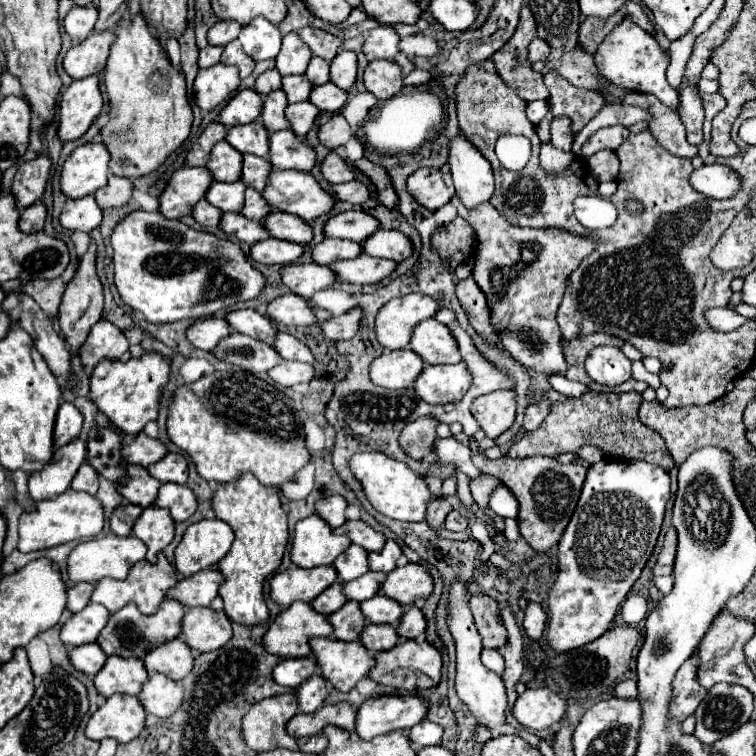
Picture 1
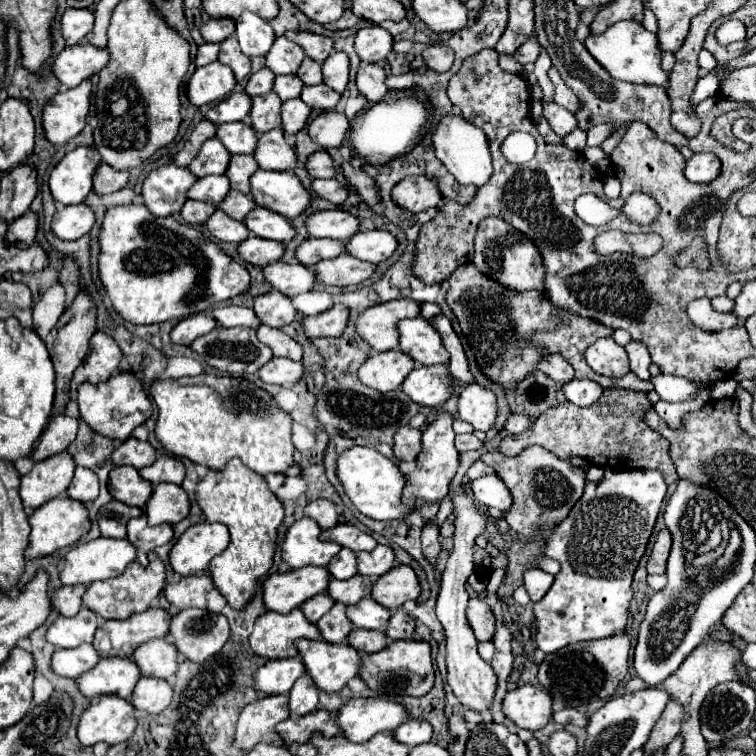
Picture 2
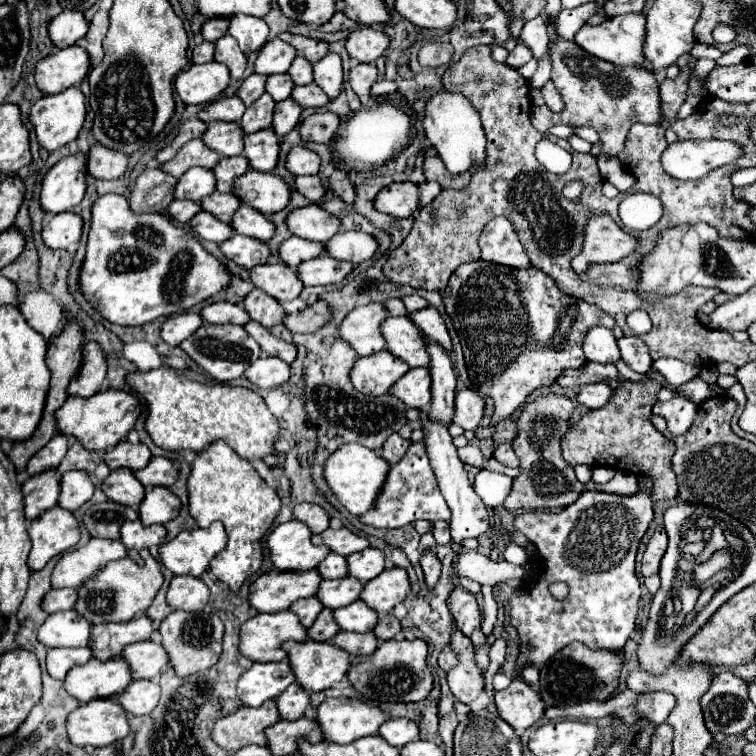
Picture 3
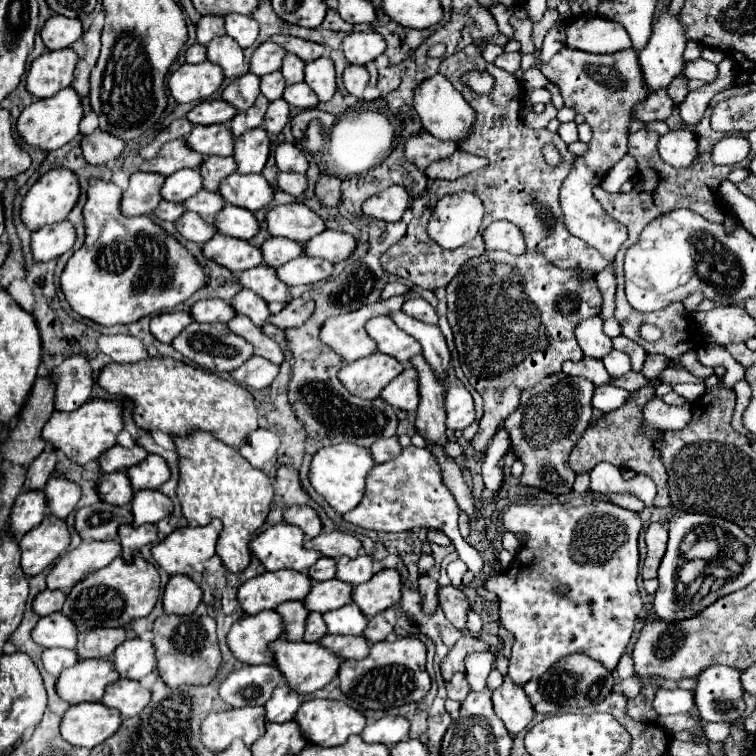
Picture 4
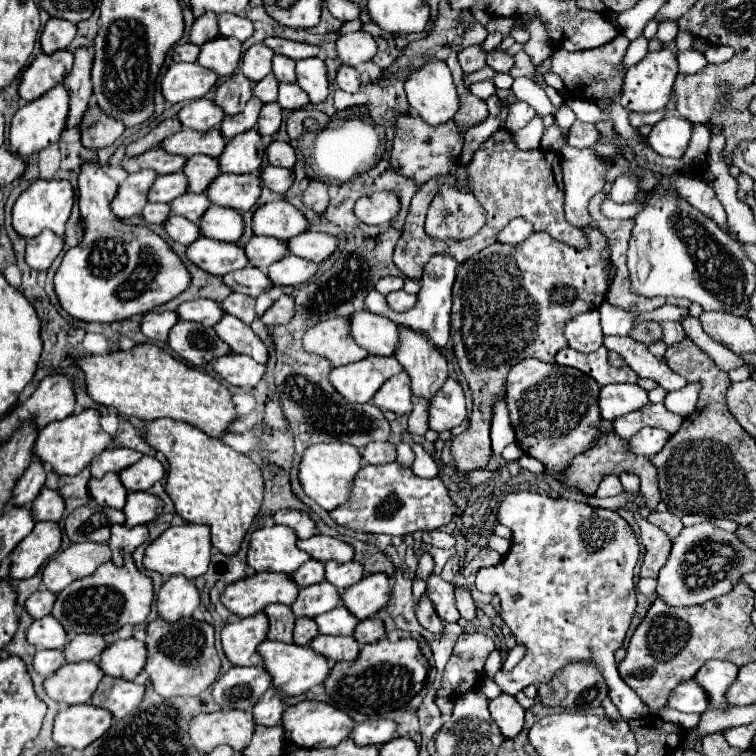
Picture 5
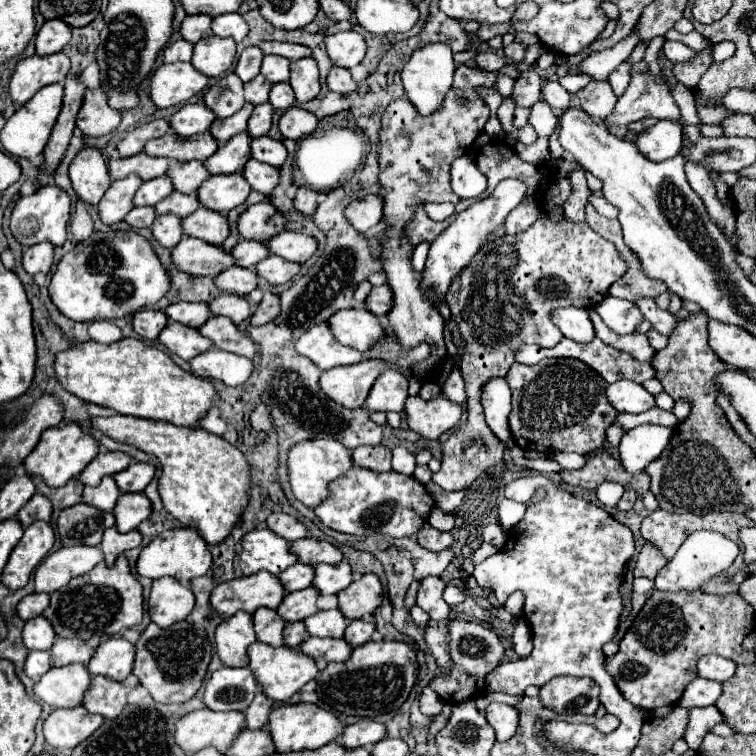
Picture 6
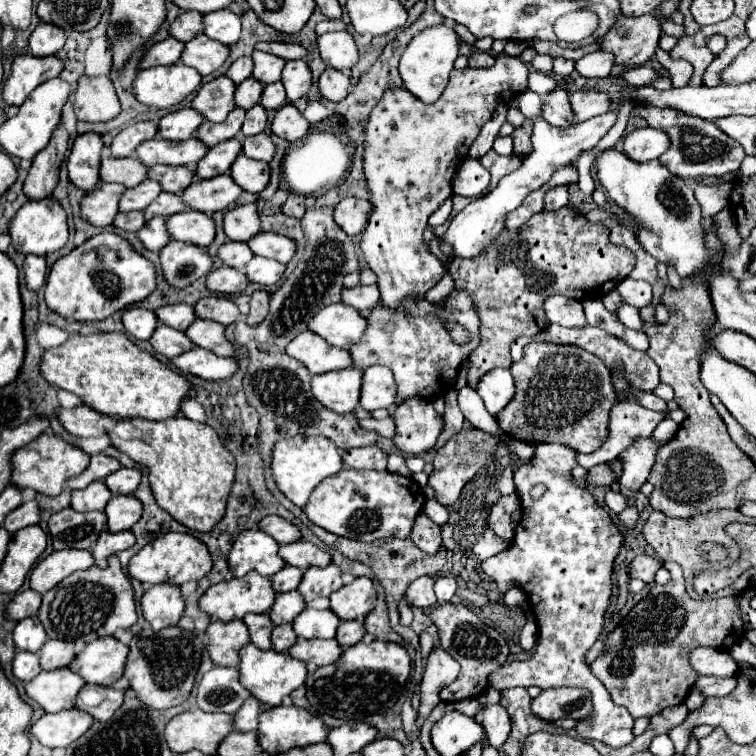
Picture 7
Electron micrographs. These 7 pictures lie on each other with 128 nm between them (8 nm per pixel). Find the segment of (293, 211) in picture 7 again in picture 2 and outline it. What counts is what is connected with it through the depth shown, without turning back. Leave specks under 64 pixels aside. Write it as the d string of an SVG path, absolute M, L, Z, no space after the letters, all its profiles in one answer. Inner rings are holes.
M344 162L344 164L342 164L342 174L344 174L344 178L348 180L348 184L356 190L356 194L358 194L366 204L370 204L370 208L380 202L376 184L374 184L374 180L372 180L366 172L354 170L350 162Z

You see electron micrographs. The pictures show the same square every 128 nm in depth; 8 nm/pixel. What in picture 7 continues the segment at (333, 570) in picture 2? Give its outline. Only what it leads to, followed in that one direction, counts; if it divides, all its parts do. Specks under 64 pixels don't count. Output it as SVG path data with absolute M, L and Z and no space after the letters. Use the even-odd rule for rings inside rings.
M284 566L278 574L274 574L270 578L272 582L272 588L276 592L290 592L290 590L296 590L300 580L302 580L302 570L300 568L292 568L292 566Z

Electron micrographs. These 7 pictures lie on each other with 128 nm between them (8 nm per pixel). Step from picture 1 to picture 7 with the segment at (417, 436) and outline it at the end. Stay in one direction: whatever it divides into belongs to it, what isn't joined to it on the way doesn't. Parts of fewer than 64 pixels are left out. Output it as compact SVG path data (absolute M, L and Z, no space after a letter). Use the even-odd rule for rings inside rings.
M378 446L366 448L352 448L342 452L344 466L348 468L372 468L372 470L386 470L386 454Z

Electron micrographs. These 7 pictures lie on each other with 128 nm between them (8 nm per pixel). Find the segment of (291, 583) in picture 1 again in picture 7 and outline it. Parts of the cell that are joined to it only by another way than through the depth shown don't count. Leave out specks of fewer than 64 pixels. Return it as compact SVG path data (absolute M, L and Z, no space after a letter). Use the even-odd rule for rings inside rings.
M248 572L242 578L232 578L210 586L202 594L198 606L208 616L220 622L230 622L242 618L250 610L268 612L268 608L274 604L274 596L276 592L272 590L268 578L260 576L258 572Z

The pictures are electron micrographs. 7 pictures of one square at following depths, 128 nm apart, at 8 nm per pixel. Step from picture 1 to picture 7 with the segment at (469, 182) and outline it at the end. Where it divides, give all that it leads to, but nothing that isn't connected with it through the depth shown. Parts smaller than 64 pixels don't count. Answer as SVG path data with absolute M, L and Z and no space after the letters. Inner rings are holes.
M436 24L434 28L426 28L424 32L416 34L408 42L408 46L400 58L398 70L404 80L404 86L422 102L426 102L426 104L436 102L448 84L448 76L454 68L456 56L458 56L458 36L452 28L448 28L446 24Z

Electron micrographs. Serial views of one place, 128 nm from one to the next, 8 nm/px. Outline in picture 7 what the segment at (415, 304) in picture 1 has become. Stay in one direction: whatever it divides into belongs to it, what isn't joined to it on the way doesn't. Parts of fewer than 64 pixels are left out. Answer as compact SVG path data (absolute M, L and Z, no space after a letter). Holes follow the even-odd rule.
M302 332L298 334L288 346L286 346L288 356L300 360L310 374L322 374L322 372L332 372L332 370L344 370L352 366L352 358L348 350L330 346L326 340L312 332Z

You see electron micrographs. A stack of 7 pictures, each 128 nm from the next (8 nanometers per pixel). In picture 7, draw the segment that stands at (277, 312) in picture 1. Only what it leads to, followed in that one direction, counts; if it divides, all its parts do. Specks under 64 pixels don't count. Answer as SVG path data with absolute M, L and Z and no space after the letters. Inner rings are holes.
M226 296L202 298L194 304L194 312L196 312L196 318L204 318L204 320L208 318L208 320L214 320L224 326L228 326L240 318L236 304L232 300L228 300Z

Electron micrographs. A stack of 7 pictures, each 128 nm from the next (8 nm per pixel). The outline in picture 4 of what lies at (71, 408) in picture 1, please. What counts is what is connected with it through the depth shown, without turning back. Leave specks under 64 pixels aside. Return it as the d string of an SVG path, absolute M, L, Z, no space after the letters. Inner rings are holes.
M46 446L44 452L30 464L28 468L28 476L26 476L26 482L24 482L24 490L30 492L30 490L42 490L52 474L56 466L56 450Z

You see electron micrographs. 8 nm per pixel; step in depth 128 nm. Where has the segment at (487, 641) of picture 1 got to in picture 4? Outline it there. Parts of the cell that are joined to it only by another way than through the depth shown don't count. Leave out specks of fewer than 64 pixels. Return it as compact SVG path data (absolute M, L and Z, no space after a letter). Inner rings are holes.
M440 586L438 588L438 604L446 618L462 630L466 626L466 610L470 608L470 602L462 590L456 590L454 586Z

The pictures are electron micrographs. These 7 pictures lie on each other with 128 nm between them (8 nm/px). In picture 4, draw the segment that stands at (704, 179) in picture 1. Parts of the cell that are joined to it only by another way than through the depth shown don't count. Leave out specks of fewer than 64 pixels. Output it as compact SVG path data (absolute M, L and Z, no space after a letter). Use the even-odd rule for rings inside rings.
M676 128L676 130L668 130L664 136L660 136L658 152L664 162L668 162L676 168L686 168L698 156L698 142L692 136L692 132ZM726 136L712 150L712 160L716 164L736 164L742 162L750 152L750 142L742 136Z

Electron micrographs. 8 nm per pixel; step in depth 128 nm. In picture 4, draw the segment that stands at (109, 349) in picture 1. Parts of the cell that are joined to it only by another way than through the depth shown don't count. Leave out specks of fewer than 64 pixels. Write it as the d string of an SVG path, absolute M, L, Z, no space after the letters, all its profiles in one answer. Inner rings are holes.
M86 356L66 358L52 370L54 384L54 410L72 412L80 408L92 390L92 368Z

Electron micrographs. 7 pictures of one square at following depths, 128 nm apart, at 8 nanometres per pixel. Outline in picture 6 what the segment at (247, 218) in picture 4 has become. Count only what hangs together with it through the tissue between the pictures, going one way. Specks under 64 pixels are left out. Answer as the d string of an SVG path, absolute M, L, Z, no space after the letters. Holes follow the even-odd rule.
M198 208L182 218L182 232L184 236L206 240L208 244L222 244L228 238L228 220L220 212Z

